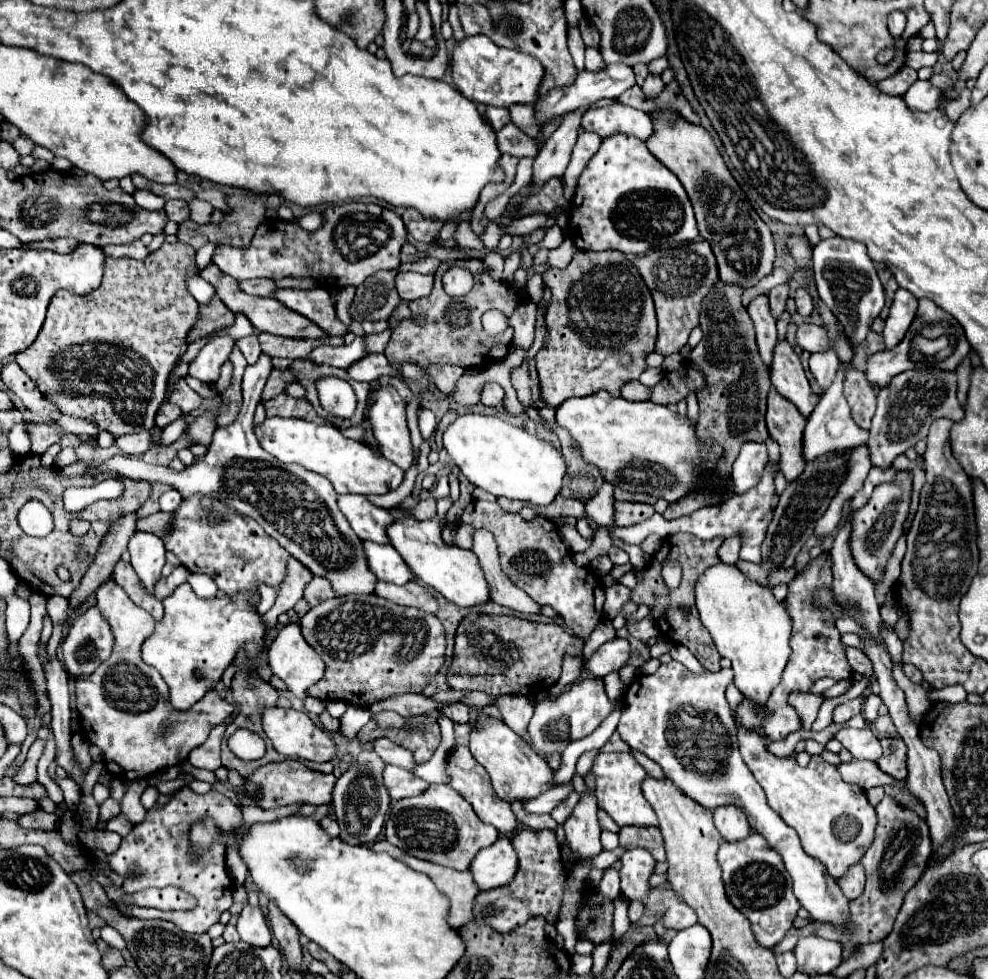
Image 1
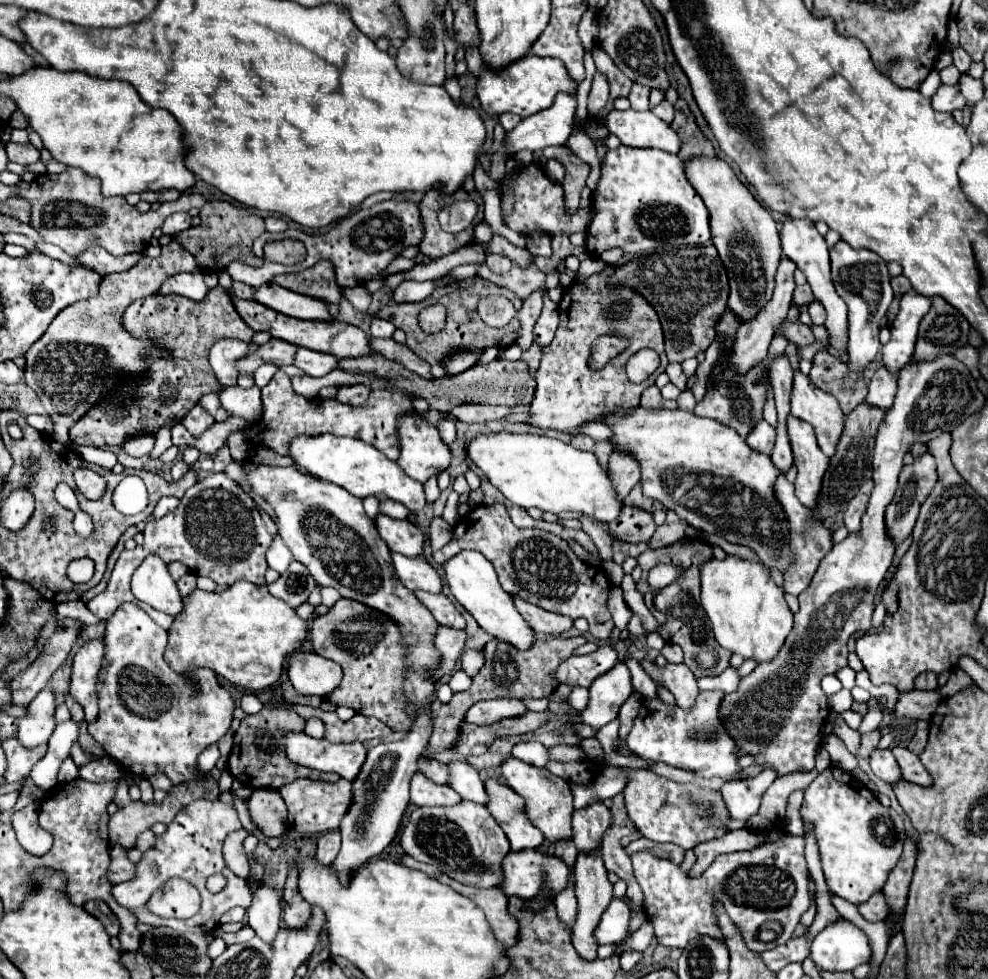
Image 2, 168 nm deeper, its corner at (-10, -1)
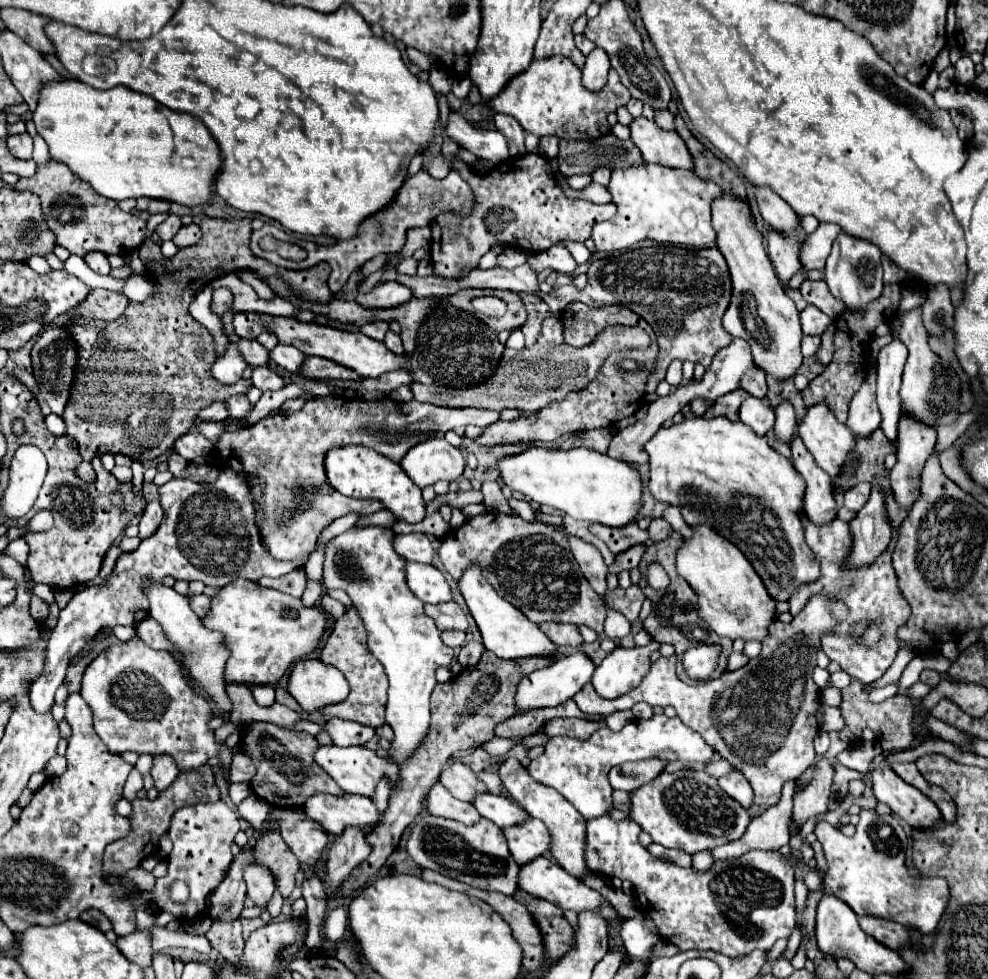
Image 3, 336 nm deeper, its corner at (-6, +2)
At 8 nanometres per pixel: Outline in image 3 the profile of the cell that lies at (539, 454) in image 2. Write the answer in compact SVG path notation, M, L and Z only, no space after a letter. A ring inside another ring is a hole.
M530 446L522 454L500 460L500 478L512 490L522 492L538 504L558 508L576 520L596 522L610 528L622 528L636 522L642 506L642 480L638 470L632 464L592 448L548 450Z

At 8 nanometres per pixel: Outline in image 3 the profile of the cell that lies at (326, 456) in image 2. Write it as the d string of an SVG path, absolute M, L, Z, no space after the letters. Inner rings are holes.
M346 446L332 448L326 454L326 474L332 488L350 498L370 498L382 502L382 506L392 512L396 520L416 524L426 516L426 502L422 500L422 490L402 472L400 464L390 458L372 452L364 446Z

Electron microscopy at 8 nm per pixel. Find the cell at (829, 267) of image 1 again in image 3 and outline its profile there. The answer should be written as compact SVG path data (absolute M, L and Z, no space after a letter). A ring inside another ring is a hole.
M840 232L834 240L832 254L826 260L824 268L824 280L830 288L830 292L842 300L852 310L866 308L868 302L876 300L882 294L882 264L880 264L882 252L876 244L870 244L868 240L850 236L846 232Z

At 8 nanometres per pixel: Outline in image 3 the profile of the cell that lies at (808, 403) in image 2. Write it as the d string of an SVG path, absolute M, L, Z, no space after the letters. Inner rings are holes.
M816 404L806 410L806 418L798 424L798 436L816 464L836 482L850 448L854 448L852 432L834 418L826 404Z

